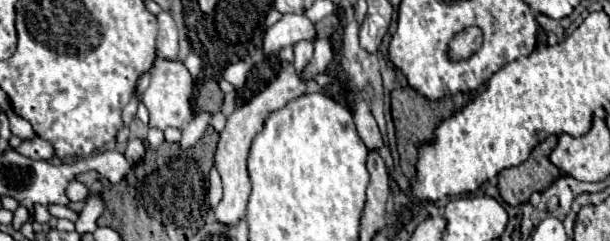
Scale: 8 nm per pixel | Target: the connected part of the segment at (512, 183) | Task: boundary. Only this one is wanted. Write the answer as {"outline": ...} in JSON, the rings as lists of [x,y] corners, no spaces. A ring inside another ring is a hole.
{"outline":[[[551,135],[545,143],[537,145],[529,159],[521,163],[519,167],[509,167],[503,169],[497,179],[499,179],[499,193],[505,203],[509,205],[521,205],[527,203],[531,193],[541,193],[545,185],[549,187],[561,173],[553,163],[549,161],[549,153],[557,145],[557,137]],[[545,143],[547,143],[547,155],[545,155]],[[545,167],[547,167],[547,177],[545,177]]]}

